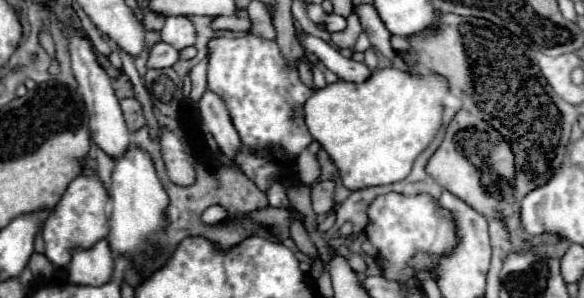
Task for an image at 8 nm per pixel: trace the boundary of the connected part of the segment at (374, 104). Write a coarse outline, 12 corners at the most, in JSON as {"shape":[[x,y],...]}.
{"shape":[[376,70],[304,104],[348,190],[404,180],[448,82]]}

